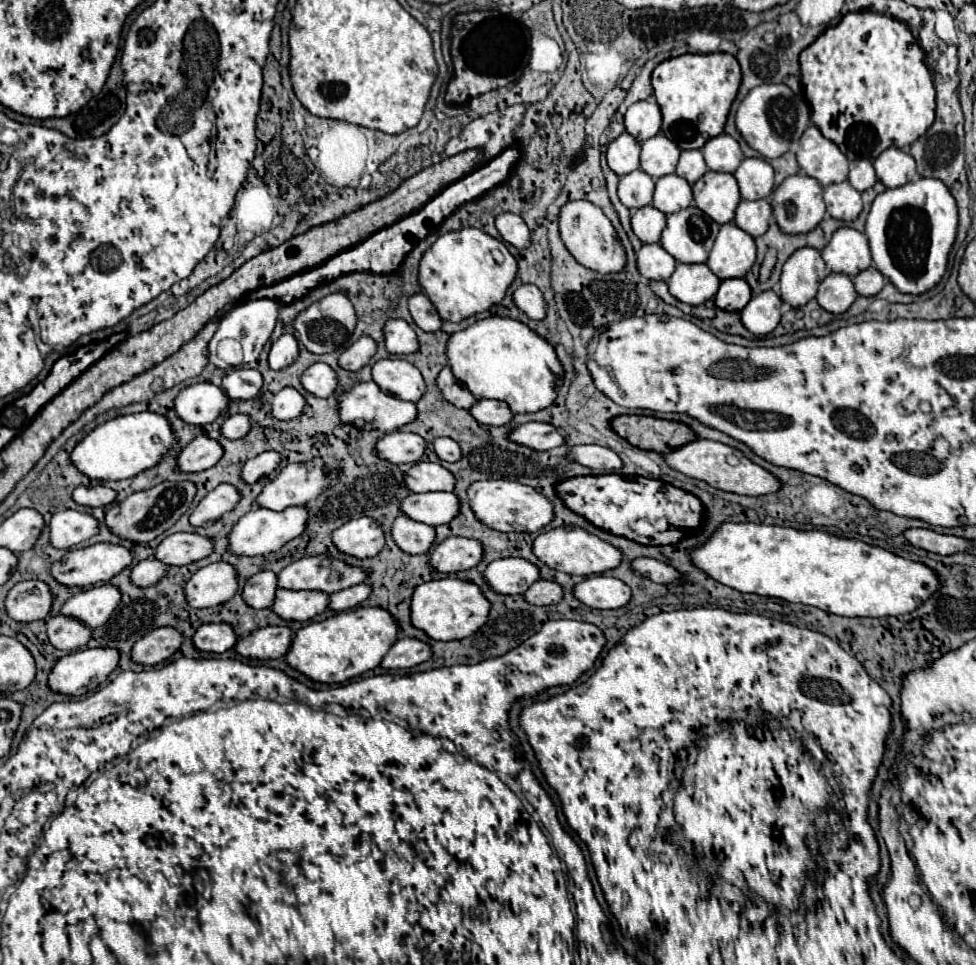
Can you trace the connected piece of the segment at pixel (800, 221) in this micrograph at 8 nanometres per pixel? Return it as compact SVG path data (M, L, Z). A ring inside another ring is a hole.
M791 175L775 189L771 207L781 231L789 235L807 233L825 217L823 187L809 175Z

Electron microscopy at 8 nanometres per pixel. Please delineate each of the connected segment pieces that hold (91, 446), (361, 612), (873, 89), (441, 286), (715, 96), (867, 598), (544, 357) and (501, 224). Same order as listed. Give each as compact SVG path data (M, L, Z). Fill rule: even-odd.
M143 411L135 415L121 415L95 427L81 443L77 443L71 453L71 461L89 479L119 481L155 467L175 443L177 437L169 419L161 413Z
M357 607L301 627L295 633L287 661L319 683L345 683L379 667L397 637L399 627L395 627L389 611L383 611L383 607Z
M873 11L847 13L837 25L827 27L819 35L819 39L815 39L815 43L811 43L807 49L803 49L799 61L801 61L801 83L805 87L805 95L807 95L809 103L811 103L811 123L817 125L819 131L827 139L831 139L833 143L837 143L841 147L841 151L849 157L849 161L853 161L853 159L877 159L889 147L907 147L913 141L917 141L931 127L931 123L935 119L935 87L933 87L931 71L925 65L925 53L919 47L919 43L913 37L913 33L909 31L909 25L903 23L903 21L899 21L899 19L887 17L883 13L873 13Z
M473 227L441 235L425 251L419 265L419 283L431 303L437 307L443 321L461 321L501 303L515 275L517 263L507 245ZM493 251L501 251L501 263L493 259Z
M687 53L659 63L653 71L653 93L663 113L663 135L681 149L701 149L711 137L723 133L729 109L741 85L741 69L733 55Z
M723 523L701 549L691 553L691 559L709 577L741 593L805 603L843 617L887 617L911 613L939 589L939 579L931 567L903 559L883 547L867 545L859 539L845 539L827 531L799 531L793 527L763 523Z
M509 317L481 319L453 333L447 343L447 357L453 375L477 399L505 401L513 413L535 413L553 405L565 375L555 347L525 323Z
M503 213L497 217L495 221L503 241L511 243L517 249L527 249L531 245L531 235L529 235L529 227L525 225L525 221L515 215L515 213Z

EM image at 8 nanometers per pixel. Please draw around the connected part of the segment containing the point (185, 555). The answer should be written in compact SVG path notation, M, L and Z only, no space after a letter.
M173 533L157 547L155 557L167 565L187 565L213 551L213 537L199 533Z

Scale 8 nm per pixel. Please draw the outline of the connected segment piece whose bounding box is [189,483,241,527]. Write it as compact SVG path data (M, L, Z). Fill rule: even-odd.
M221 483L207 497L203 497L203 501L191 513L189 523L193 527L209 527L217 519L221 519L223 513L231 511L239 503L239 499L241 499L241 493L235 485Z

